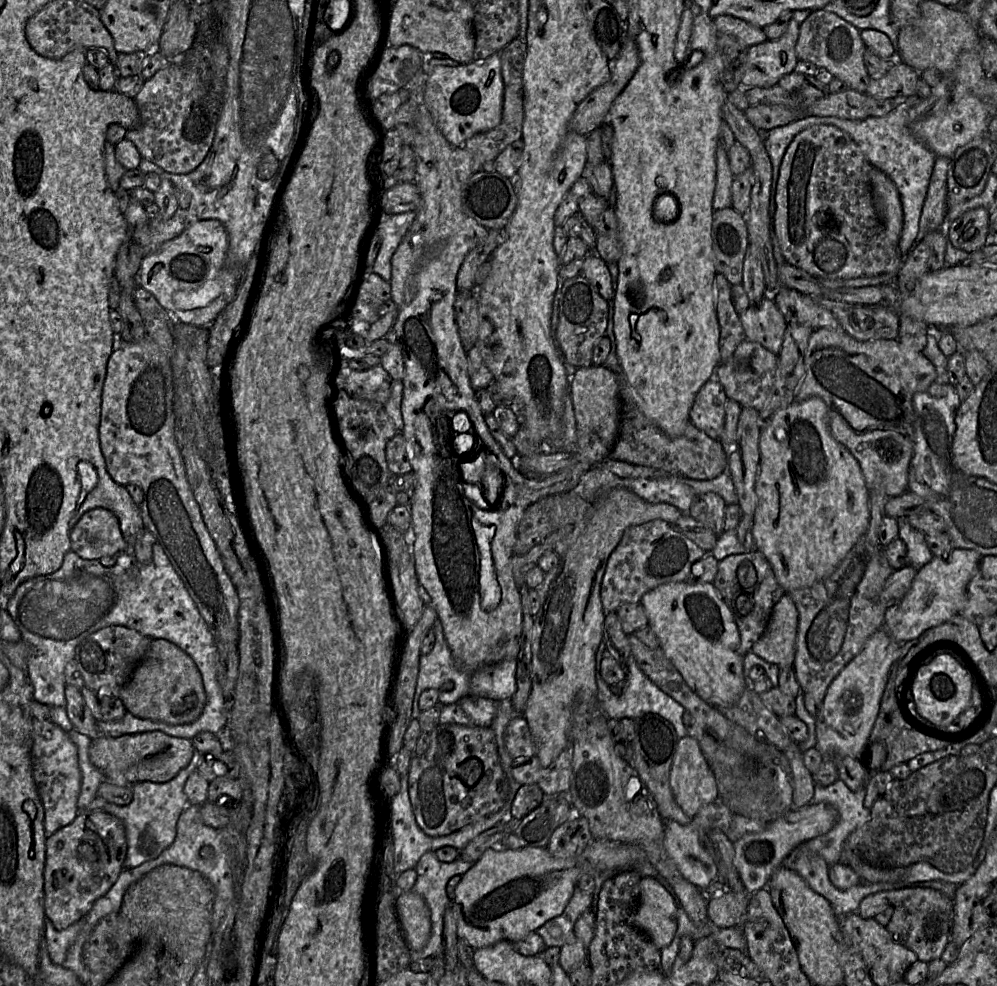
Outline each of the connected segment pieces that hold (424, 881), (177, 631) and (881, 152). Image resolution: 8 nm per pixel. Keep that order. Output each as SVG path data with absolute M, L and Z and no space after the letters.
M428 851L421 856L414 868L417 873L417 879L411 890L422 896L429 906L432 930L430 939L422 950L410 950L411 962L424 959L428 956L444 955L443 918L447 906L451 904L451 900L446 892L446 886L451 877L455 875L462 876L473 864L474 863L464 861L460 857L453 862L441 862L437 858L435 851Z
M158 541L153 544L152 561L149 564L140 563L132 550L125 550L117 554L118 557L113 566L104 566L99 559L84 559L70 550L65 554L63 563L57 571L24 581L9 599L4 600L3 606L18 627L21 641L28 646L26 673L33 686L33 699L49 707L66 707L65 686L67 683L64 671L66 664L75 658L78 644L101 628L121 625L152 639L166 639L186 652L201 673L206 704L200 717L190 724L171 725L142 719L127 711L121 720L97 721L100 733L116 738L127 734L160 731L170 736L190 740L203 731L218 735L229 720L229 701L225 699L216 678L218 652L212 631Z
M953 75L943 76L938 84L931 88L931 95L929 97L921 99L919 102L907 102L882 117L869 117L862 120L851 120L834 116L811 115L803 119L795 120L787 125L778 126L773 129L767 130L767 132L765 132L765 137L763 138L763 144L765 146L767 154L769 155L772 165L771 185L775 185L775 188L777 187L779 170L783 156L789 144L798 133L813 125L823 124L836 126L837 128L846 132L855 141L855 143L859 146L859 148L861 149L865 157L868 158L873 167L883 171L895 183L899 191L903 210L903 228L901 237L898 242L898 249L900 255L903 256L903 259L907 256L910 250L914 249L920 243L920 241L925 237L927 233L933 230L940 230L940 232L946 239L945 264L947 266L956 266L962 264L968 259L969 254L964 250L954 247L948 240L948 230L951 223L949 221L944 221L944 217L947 212L947 171L950 159L942 156L937 157L911 132L911 125L916 120L925 117L929 114L929 112L942 112L946 108L948 102L950 101L954 84L955 79Z

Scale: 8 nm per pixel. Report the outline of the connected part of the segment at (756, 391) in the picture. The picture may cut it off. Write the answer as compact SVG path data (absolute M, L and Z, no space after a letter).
M745 339L728 361L718 365L714 379L722 384L728 399L737 401L742 407L751 407L761 411L773 386L777 366L778 355L757 342Z

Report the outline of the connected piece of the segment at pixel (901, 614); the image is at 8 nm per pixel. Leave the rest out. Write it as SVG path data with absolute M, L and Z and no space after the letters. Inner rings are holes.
M953 548L946 556L934 556L919 569L905 597L886 610L883 627L891 638L902 644L959 614L966 603L967 585L978 572L981 558L975 550Z

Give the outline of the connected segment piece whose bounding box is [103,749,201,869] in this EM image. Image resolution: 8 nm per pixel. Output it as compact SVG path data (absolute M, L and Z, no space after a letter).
M194 751L190 763L172 780L165 783L137 782L131 785L133 799L130 804L119 806L108 802L103 811L118 818L124 825L127 838L127 855L124 869L136 868L147 861L156 859L175 840L177 823L189 804L184 792L184 785L191 773L197 771L200 762L200 751Z

